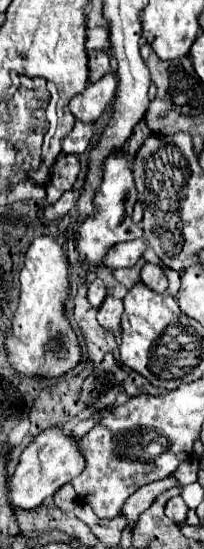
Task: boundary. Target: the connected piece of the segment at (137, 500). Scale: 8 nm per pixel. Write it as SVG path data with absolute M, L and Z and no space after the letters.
M168 477L168 479L156 481L156 483L148 483L148 485L140 487L140 489L126 501L124 511L122 511L122 515L128 519L128 525L134 525L134 523L138 521L140 513L146 511L146 509L154 503L156 495L160 495L160 493L172 489L172 487L180 487L180 483L178 483L174 477Z

